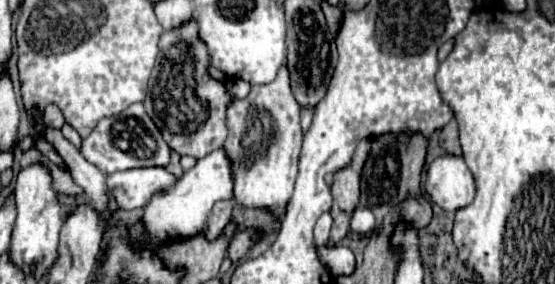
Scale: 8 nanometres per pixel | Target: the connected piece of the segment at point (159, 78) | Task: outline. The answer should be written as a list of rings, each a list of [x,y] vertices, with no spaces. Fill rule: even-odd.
[[[194,18],[184,22],[184,26],[164,30],[158,48],[144,108],[174,152],[204,158],[226,142],[226,110],[234,102],[234,94],[208,74],[210,54],[198,36],[198,22]]]

